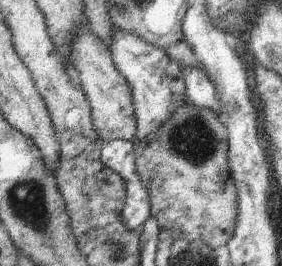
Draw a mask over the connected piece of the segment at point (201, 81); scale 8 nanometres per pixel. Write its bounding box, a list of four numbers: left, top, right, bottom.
[181,67,223,116]

